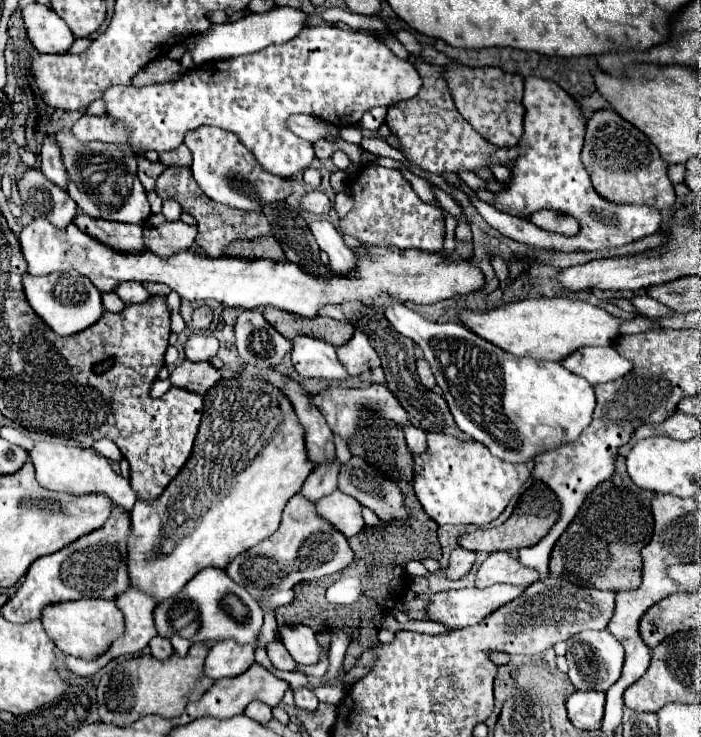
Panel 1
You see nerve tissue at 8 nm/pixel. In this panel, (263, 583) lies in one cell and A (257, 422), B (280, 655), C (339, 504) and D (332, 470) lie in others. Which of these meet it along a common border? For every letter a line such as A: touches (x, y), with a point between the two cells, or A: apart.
A: touches (268, 535)
B: apart
C: touches (329, 522)
D: touches (306, 498)

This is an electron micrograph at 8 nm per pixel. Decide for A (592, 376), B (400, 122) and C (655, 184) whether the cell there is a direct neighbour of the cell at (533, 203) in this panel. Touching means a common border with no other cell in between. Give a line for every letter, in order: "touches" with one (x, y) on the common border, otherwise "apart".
A: apart
B: touches (516, 157)
C: touches (593, 186)

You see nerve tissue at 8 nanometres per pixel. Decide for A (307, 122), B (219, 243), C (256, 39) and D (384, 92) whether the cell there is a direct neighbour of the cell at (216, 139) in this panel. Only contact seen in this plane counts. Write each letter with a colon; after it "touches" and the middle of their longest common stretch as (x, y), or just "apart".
A: apart
B: touches (214, 199)
C: apart
D: touches (241, 143)

